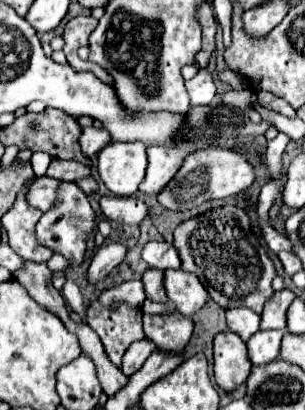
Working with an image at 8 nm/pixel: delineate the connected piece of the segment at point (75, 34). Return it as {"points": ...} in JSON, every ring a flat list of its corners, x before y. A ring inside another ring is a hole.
{"points":[[75,16,75,18,71,18,71,20,65,24,65,32,63,32,63,40,65,40,63,52,65,52,65,56,67,56,67,62,69,62,77,72,89,70,89,72,93,72,101,82,111,84,111,82,109,82,109,74,107,74,101,66,97,66,97,64,93,64,93,62,83,62,83,60,77,56,77,48,79,48,79,46,85,46,85,42,89,40,91,32,95,30,95,26,97,26,97,20,95,20,93,16]]}

